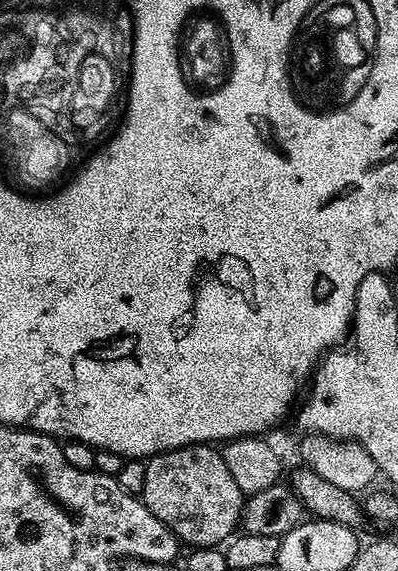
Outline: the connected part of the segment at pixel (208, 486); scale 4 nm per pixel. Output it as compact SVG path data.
M202 444L168 450L148 459L145 468L141 502L167 524L178 543L186 542L189 548L220 547L234 537L247 498L231 472L227 472L220 449Z

